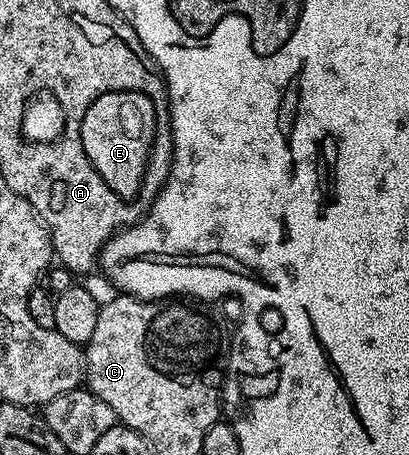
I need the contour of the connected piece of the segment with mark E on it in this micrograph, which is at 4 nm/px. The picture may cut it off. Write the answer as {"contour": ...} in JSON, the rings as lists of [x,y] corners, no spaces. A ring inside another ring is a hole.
{"contour":[[[110,91],[96,98],[85,112],[79,136],[82,149],[97,173],[104,178],[105,184],[122,199],[130,200],[141,191],[142,176],[146,172],[146,164],[150,159],[150,151],[157,133],[157,105],[150,96],[138,91]]]}

